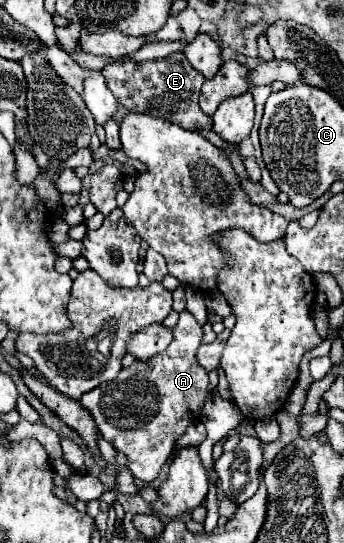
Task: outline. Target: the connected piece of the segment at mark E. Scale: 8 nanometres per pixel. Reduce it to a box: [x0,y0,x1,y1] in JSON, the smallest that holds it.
[102,52,212,130]

